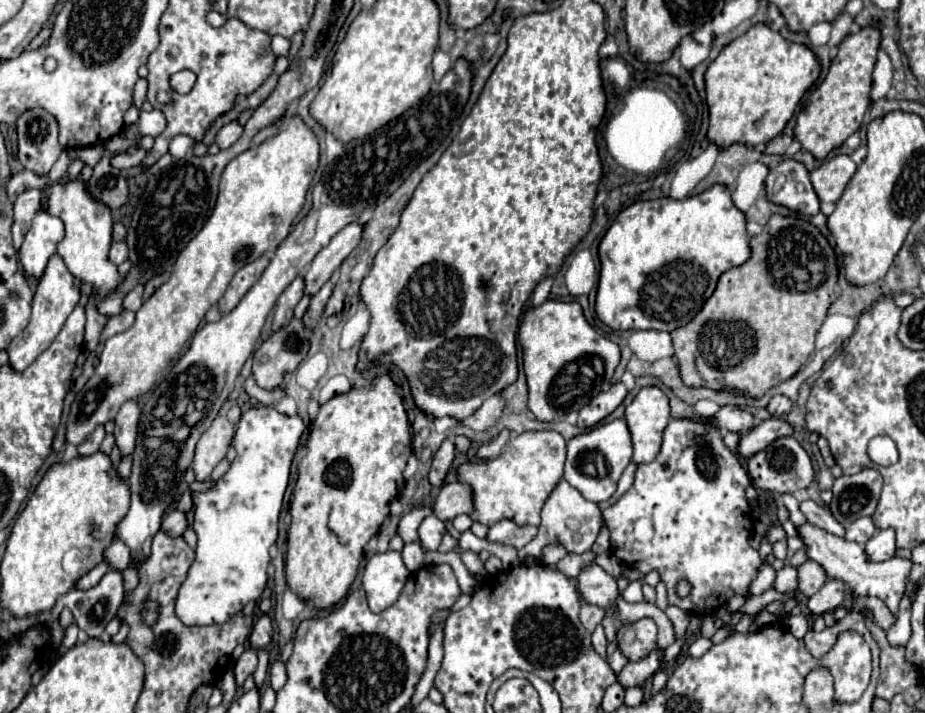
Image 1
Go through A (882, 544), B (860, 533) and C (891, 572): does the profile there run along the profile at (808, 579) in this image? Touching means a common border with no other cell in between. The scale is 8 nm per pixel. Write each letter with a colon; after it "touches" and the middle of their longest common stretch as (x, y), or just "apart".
A: apart
B: apart
C: touches (820, 566)

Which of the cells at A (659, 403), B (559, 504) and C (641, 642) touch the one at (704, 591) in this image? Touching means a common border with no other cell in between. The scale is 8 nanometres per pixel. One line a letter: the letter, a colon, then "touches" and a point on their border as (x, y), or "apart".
A: touches (655, 456)
B: touches (603, 518)
C: apart

